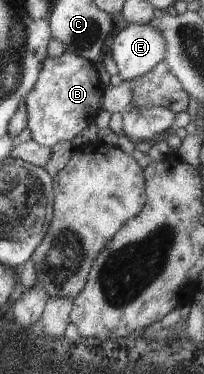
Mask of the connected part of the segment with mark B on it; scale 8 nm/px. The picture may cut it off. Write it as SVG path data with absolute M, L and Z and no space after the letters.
M65 51L61 56L47 57L38 81L24 101L31 139L50 148L58 141L71 141L100 113L100 96L104 90L95 64L81 55Z

